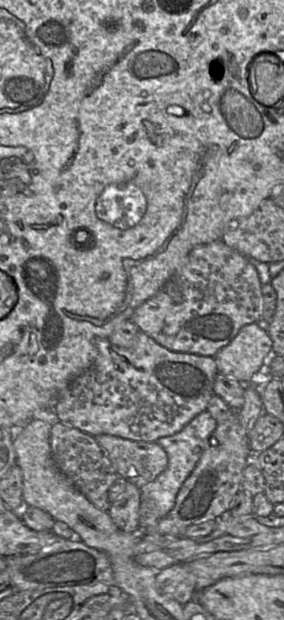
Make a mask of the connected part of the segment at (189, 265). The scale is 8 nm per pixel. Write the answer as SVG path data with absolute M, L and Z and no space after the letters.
M216 240L194 247L182 266L157 294L134 310L131 321L140 331L170 351L215 357L242 327L258 323L261 316L261 281L256 268L242 254L228 247L222 240Z

